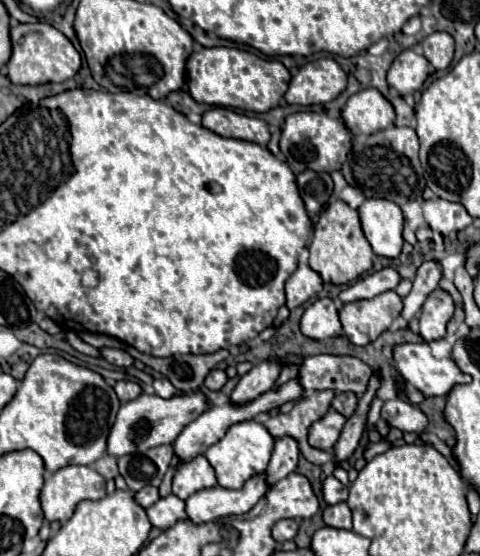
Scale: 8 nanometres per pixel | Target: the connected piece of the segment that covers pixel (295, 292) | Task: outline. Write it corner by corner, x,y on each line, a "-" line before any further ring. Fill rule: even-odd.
301,258
299,268
287,280
285,288
287,288
287,308
293,310
293,308
305,304
307,300
315,298
321,292
321,288
323,288
323,280
321,280
321,276
315,270
309,268
307,260

